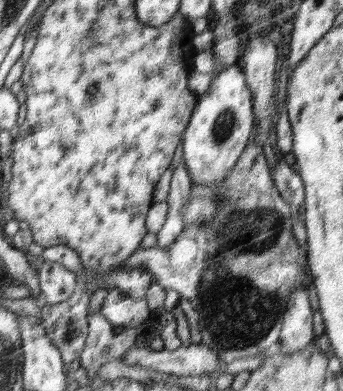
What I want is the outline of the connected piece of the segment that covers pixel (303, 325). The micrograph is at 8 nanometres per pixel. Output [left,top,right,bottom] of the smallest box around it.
[277,287,316,353]

